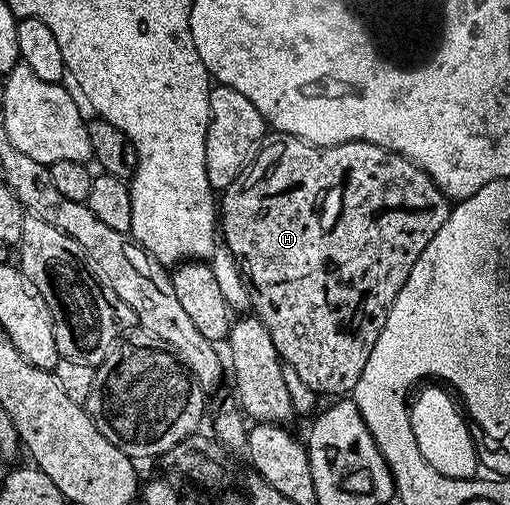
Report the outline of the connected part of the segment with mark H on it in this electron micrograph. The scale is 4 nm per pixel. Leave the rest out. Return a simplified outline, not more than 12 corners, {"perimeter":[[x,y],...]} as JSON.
{"perimeter":[[267,140],[220,237],[278,356],[350,395],[452,205],[363,141]]}

